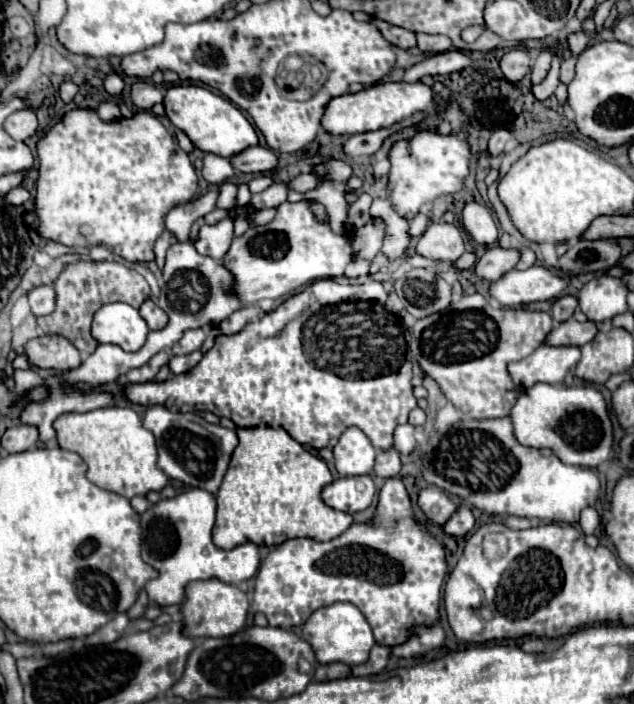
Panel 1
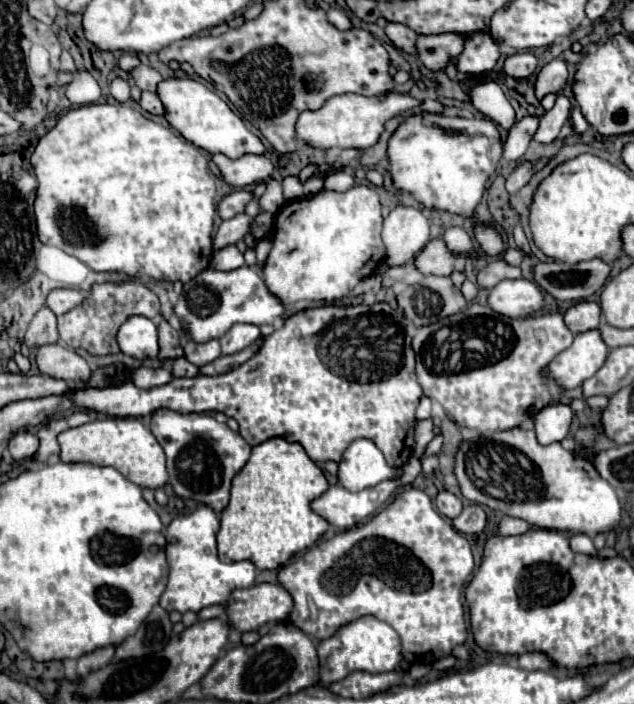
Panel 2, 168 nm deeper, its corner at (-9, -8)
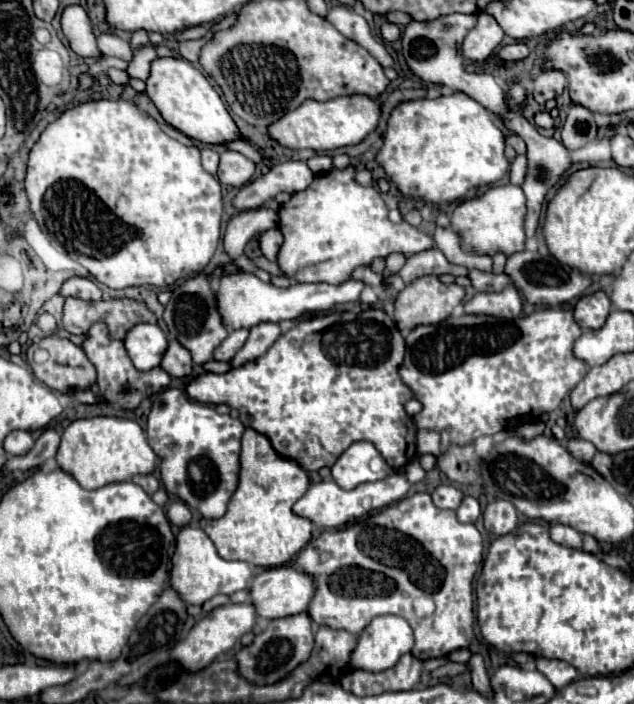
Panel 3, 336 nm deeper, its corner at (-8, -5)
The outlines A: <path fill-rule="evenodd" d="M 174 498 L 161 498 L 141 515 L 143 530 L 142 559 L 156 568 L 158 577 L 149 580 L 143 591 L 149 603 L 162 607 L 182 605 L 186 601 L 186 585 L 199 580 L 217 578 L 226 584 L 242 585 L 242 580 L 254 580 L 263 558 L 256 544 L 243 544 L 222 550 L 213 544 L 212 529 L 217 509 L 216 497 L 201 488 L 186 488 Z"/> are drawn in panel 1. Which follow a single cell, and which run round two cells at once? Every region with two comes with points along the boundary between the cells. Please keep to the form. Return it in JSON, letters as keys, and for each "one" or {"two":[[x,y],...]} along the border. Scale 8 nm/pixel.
{"A":"one"}

